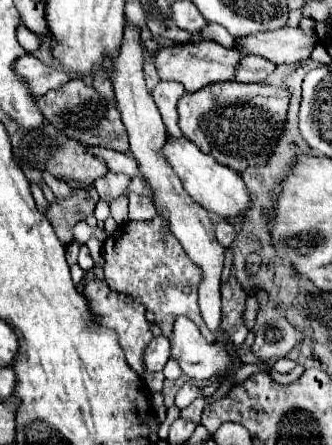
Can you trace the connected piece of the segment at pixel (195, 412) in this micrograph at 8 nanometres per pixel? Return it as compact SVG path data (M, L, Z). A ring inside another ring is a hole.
M190 405L190 407L186 407L186 409L180 411L180 417L190 419L190 421L194 421L198 425L200 423L200 415L202 415L202 409L204 409L204 405Z

